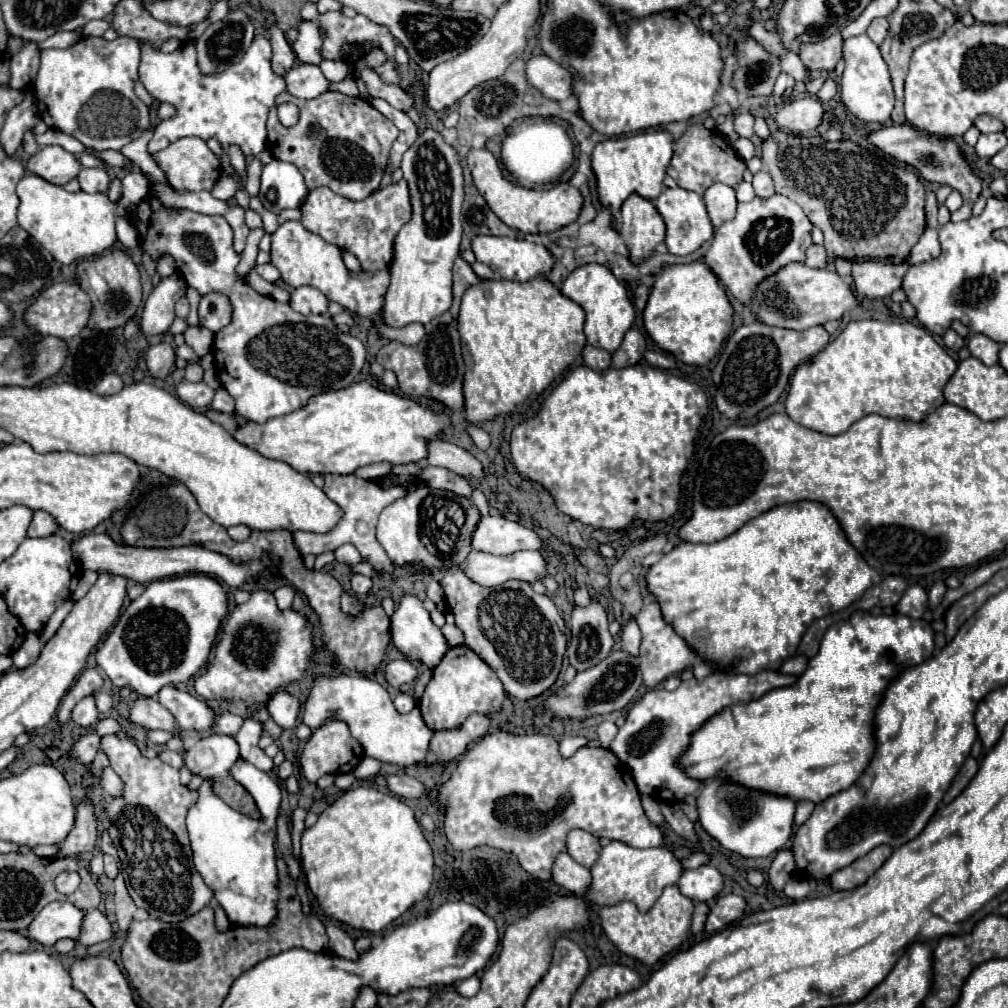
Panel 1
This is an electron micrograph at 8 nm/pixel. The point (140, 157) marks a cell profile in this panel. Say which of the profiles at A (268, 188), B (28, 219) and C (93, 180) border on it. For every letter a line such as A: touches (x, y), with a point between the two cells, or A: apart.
A: apart
B: touches (141, 173)
C: apart

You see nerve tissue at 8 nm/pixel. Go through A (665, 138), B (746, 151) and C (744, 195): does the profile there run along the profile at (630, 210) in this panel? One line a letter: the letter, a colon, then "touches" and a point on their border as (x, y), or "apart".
A: touches (639, 195)
B: apart
C: apart

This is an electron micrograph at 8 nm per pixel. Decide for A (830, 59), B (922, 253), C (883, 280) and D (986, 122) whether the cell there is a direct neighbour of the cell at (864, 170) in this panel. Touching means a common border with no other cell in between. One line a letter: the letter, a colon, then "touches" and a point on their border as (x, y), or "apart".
A: apart
B: touches (915, 244)
C: touches (879, 261)
D: apart

